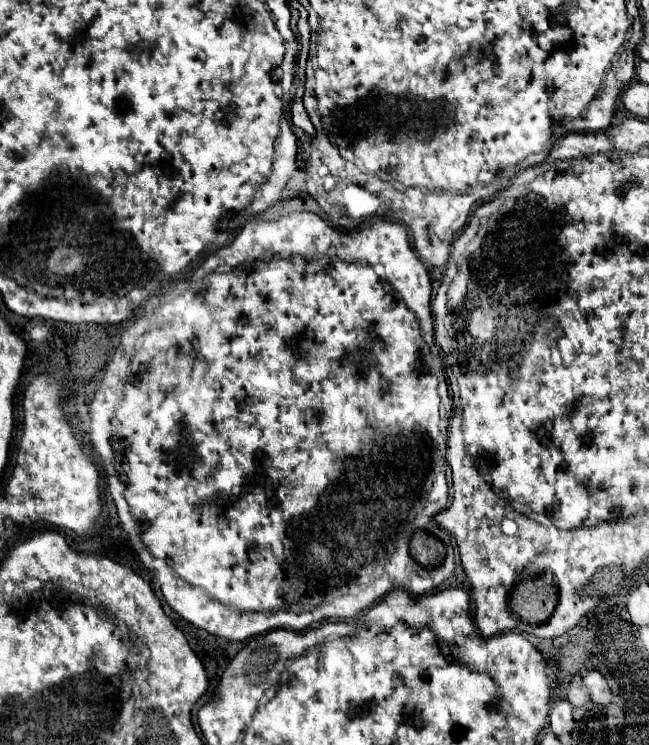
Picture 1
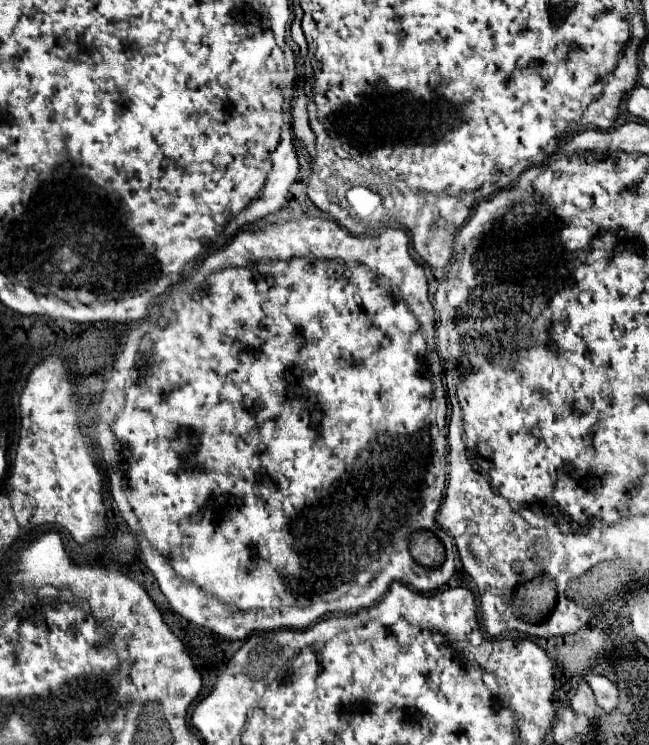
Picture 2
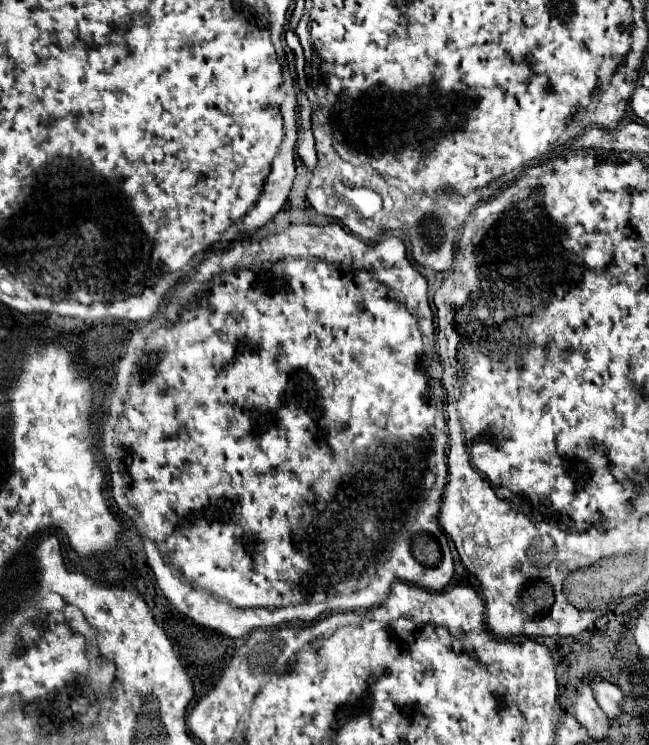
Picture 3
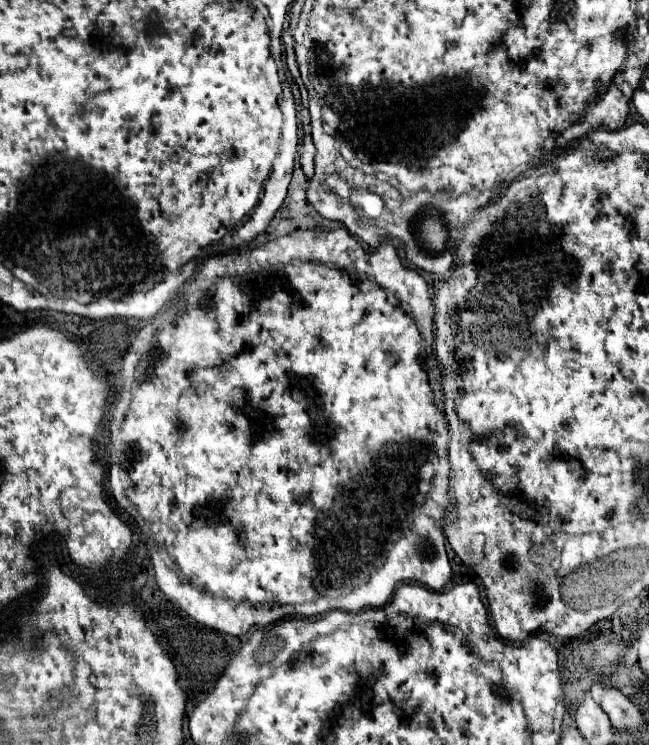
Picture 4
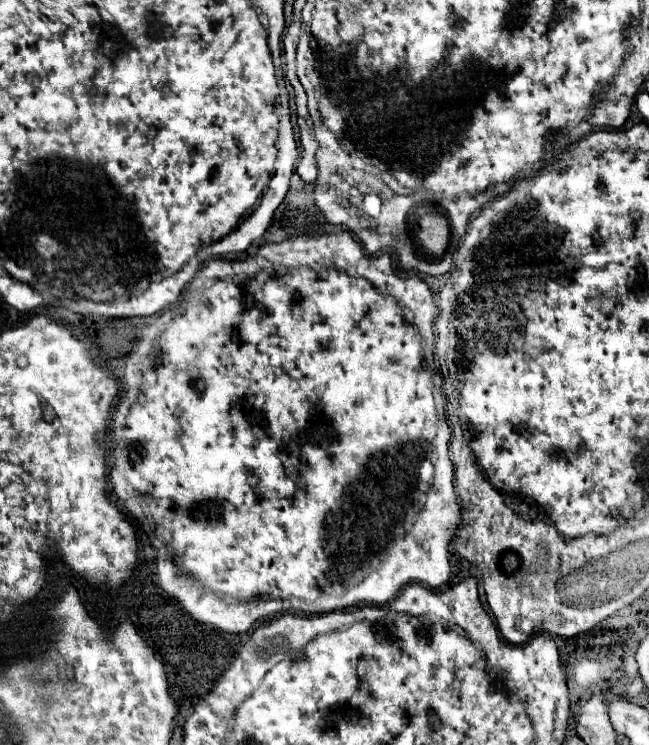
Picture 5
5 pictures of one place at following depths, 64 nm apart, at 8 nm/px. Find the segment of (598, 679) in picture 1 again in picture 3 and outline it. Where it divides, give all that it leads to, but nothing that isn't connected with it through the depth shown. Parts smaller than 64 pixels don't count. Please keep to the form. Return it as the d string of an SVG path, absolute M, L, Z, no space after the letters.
M594 680L592 688L596 692L596 702L598 706L608 714L610 720L616 720L622 716L622 704L624 704L624 694L618 686L604 682L604 680Z

